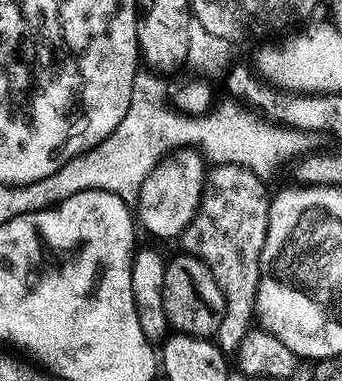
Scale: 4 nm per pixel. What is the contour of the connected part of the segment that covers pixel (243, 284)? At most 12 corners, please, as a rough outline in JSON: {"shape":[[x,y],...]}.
{"shape":[[214,165],[180,238],[210,268],[233,354],[255,324],[270,197],[263,178]]}

